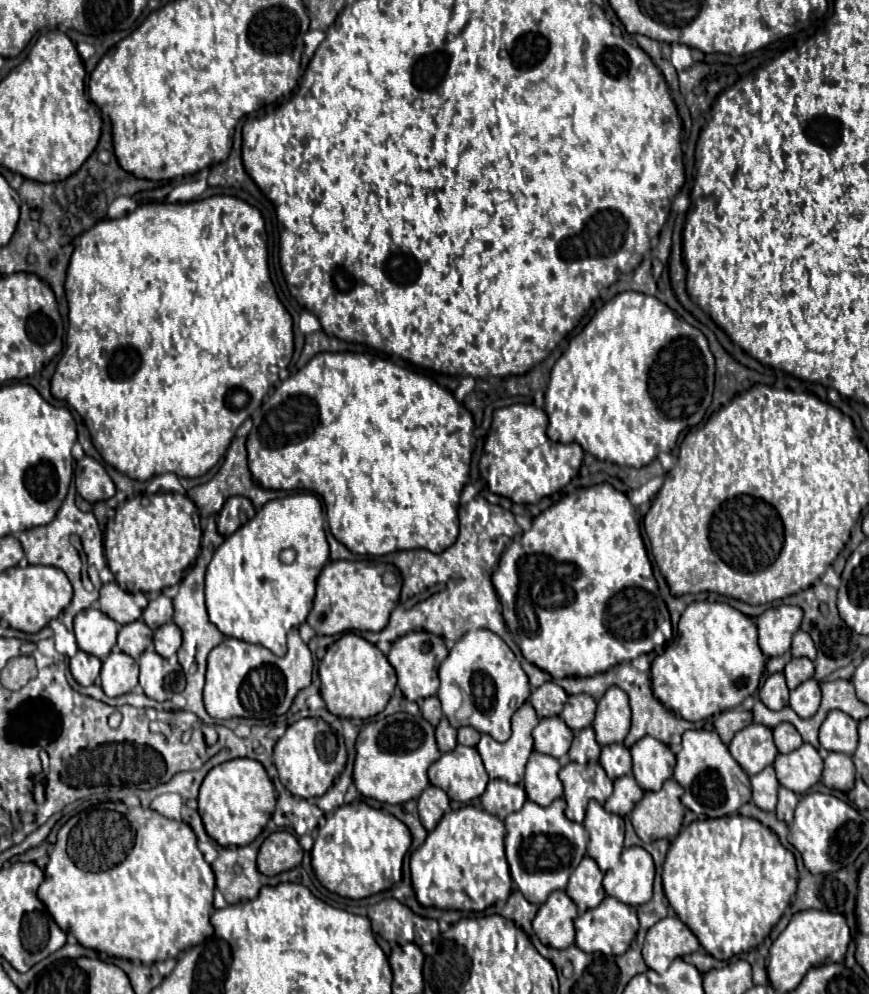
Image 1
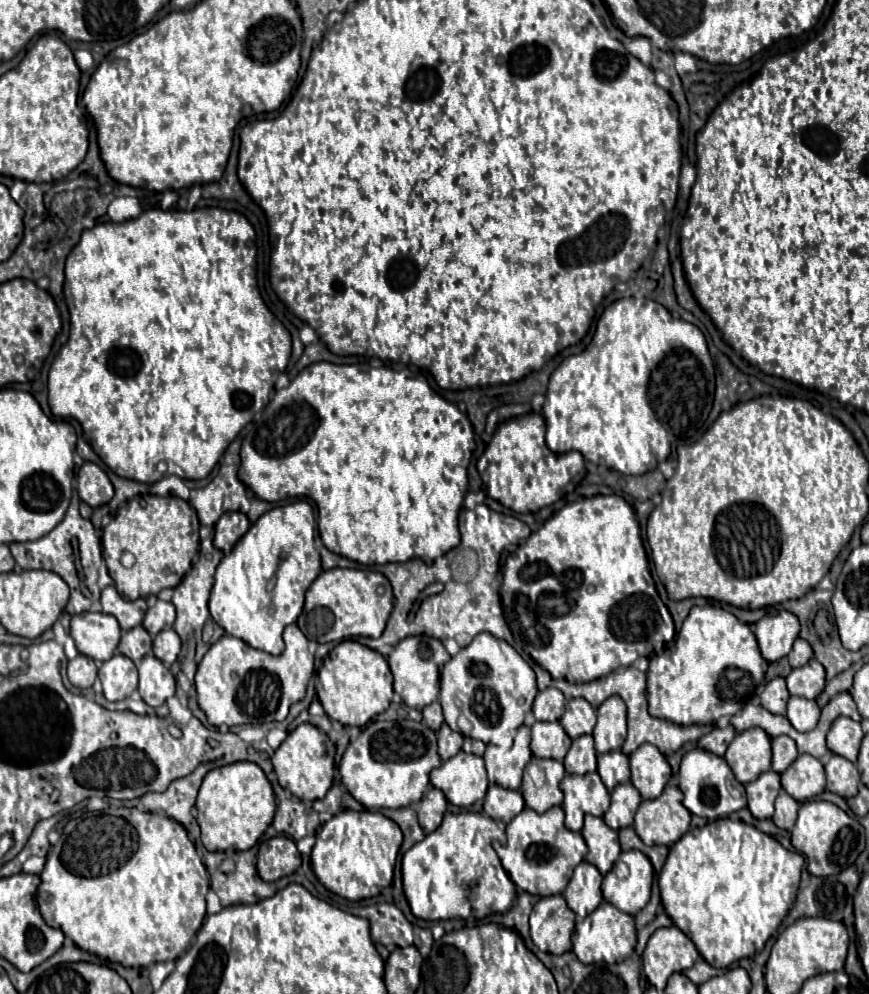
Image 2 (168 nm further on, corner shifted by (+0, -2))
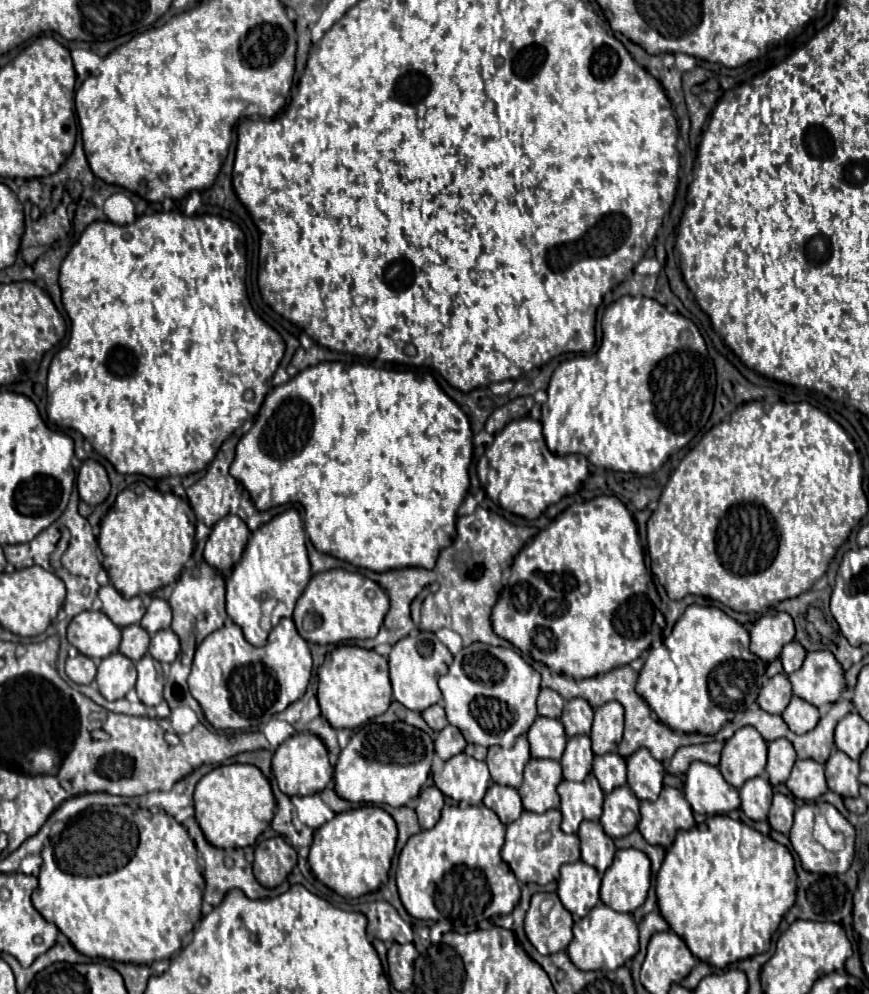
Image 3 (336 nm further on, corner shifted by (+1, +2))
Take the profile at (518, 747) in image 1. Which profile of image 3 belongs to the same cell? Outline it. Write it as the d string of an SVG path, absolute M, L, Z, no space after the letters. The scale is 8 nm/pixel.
M519 736L513 748L491 746L487 754L491 780L497 784L519 788L523 782L523 768L529 758L529 742L525 736Z

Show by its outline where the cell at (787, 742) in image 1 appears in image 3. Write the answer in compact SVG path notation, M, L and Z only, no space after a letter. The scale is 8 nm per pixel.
M777 738L777 740L769 742L767 776L769 776L769 782L773 786L777 786L789 778L795 758L797 758L795 748L787 738Z

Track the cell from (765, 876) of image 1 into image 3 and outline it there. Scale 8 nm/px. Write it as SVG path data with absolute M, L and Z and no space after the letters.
M723 814L711 816L703 824L675 836L675 842L667 848L655 888L661 916L669 922L671 930L685 940L689 950L699 960L725 968L727 964L769 950L771 934L779 928L781 918L795 902L795 884L795 858L789 848Z

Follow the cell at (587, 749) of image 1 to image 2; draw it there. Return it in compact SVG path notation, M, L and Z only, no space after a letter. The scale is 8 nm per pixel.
M578 736L572 740L572 748L564 758L564 768L568 774L576 776L596 772L596 750L592 736Z

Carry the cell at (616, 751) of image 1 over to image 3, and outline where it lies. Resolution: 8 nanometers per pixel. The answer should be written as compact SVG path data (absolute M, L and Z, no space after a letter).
M609 752L603 756L595 756L593 760L593 774L599 780L605 794L611 790L627 784L627 766L625 758L617 752Z

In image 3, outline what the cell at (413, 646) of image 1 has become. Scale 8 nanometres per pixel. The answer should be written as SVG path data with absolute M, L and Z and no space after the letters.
M419 632L417 636L405 636L399 640L389 654L389 672L393 684L393 696L405 708L423 712L425 708L441 702L441 690L437 686L437 676L447 672L447 664L453 656L443 642L433 632Z

